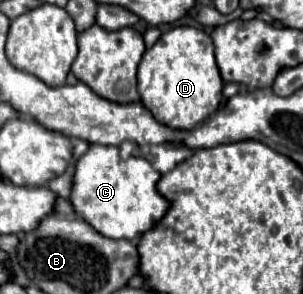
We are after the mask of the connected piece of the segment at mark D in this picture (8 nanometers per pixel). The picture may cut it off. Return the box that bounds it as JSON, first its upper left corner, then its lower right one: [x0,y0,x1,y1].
[138,26,222,130]

